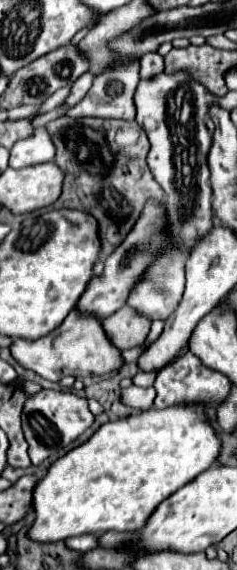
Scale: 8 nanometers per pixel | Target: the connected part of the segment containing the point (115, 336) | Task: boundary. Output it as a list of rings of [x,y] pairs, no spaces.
[[[125,306],[121,310],[117,310],[115,314],[111,314],[109,318],[105,318],[101,322],[109,342],[119,348],[123,358],[123,352],[127,354],[127,362],[137,361],[140,354],[148,346],[146,342],[151,322],[141,322],[141,318],[137,318],[137,314],[133,314],[133,310],[125,310]]]

